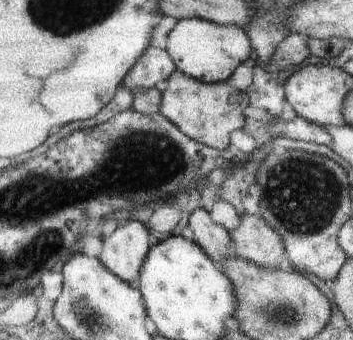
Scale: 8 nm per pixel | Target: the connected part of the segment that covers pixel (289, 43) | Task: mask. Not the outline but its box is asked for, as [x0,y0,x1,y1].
[267,33,308,71]

